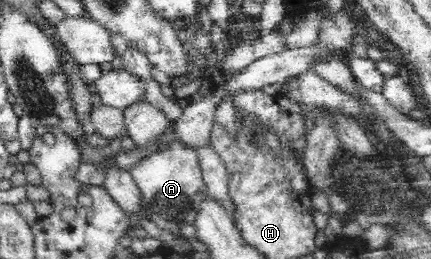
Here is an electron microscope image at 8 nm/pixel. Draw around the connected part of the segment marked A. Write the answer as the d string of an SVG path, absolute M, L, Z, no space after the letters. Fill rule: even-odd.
M172 142L164 150L152 153L130 168L130 175L142 193L142 217L172 233L180 233L184 224L193 224L199 202L205 195L198 153L193 148Z

